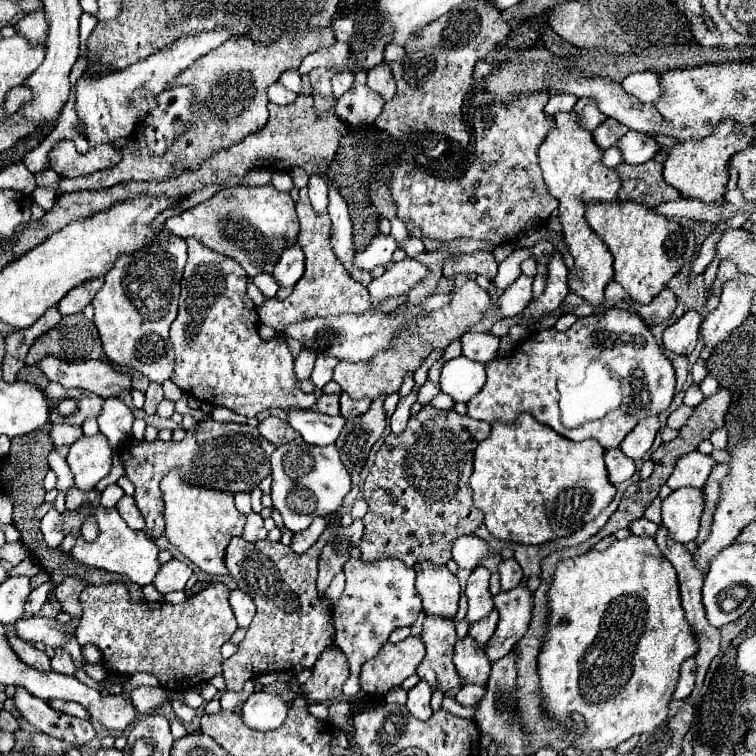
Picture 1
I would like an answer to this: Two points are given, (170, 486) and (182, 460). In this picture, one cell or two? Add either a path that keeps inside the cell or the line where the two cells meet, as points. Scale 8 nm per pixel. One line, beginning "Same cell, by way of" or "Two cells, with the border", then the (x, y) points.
Two cells, with the border (164, 535), (166, 526), (164, 519), (165, 505), (160, 483), (170, 471), (179, 471), (182, 479), (190, 482), (193, 486), (234, 494)

